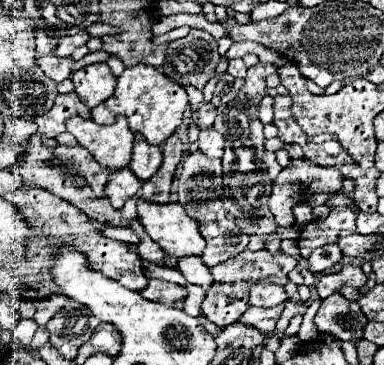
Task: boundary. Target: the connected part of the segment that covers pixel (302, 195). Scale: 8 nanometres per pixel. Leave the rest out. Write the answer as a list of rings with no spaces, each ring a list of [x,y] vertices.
[[[292,159],[288,167],[284,167],[280,171],[280,175],[274,179],[272,183],[272,195],[270,195],[270,211],[276,217],[276,223],[280,227],[292,227],[292,207],[296,203],[308,203],[310,197],[318,195],[318,193],[338,193],[342,189],[342,181],[344,177],[340,175],[340,171],[336,167],[322,167],[322,165],[314,165],[308,159]]]

